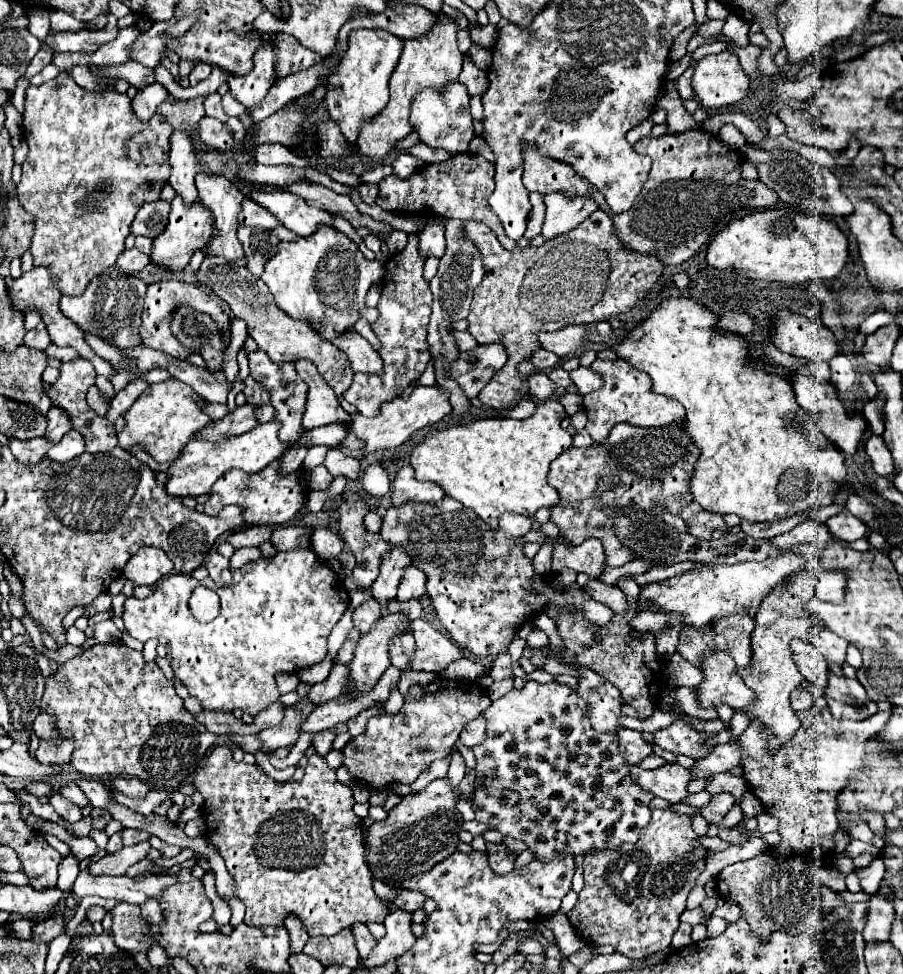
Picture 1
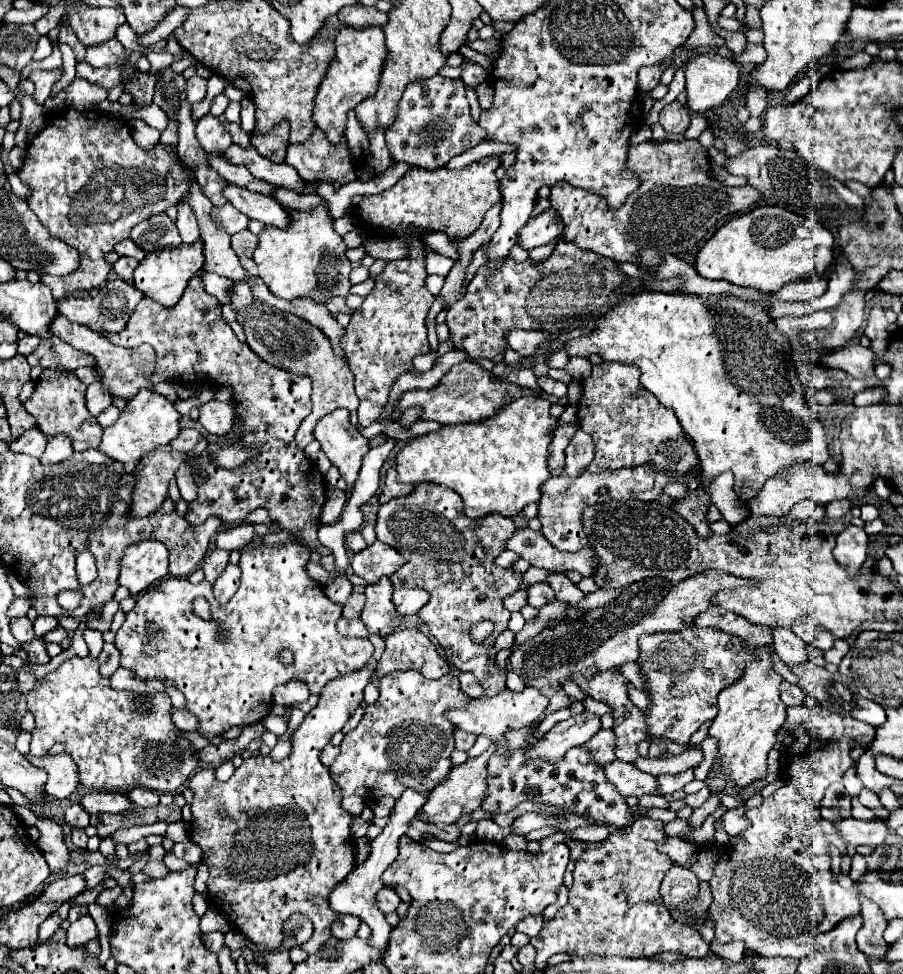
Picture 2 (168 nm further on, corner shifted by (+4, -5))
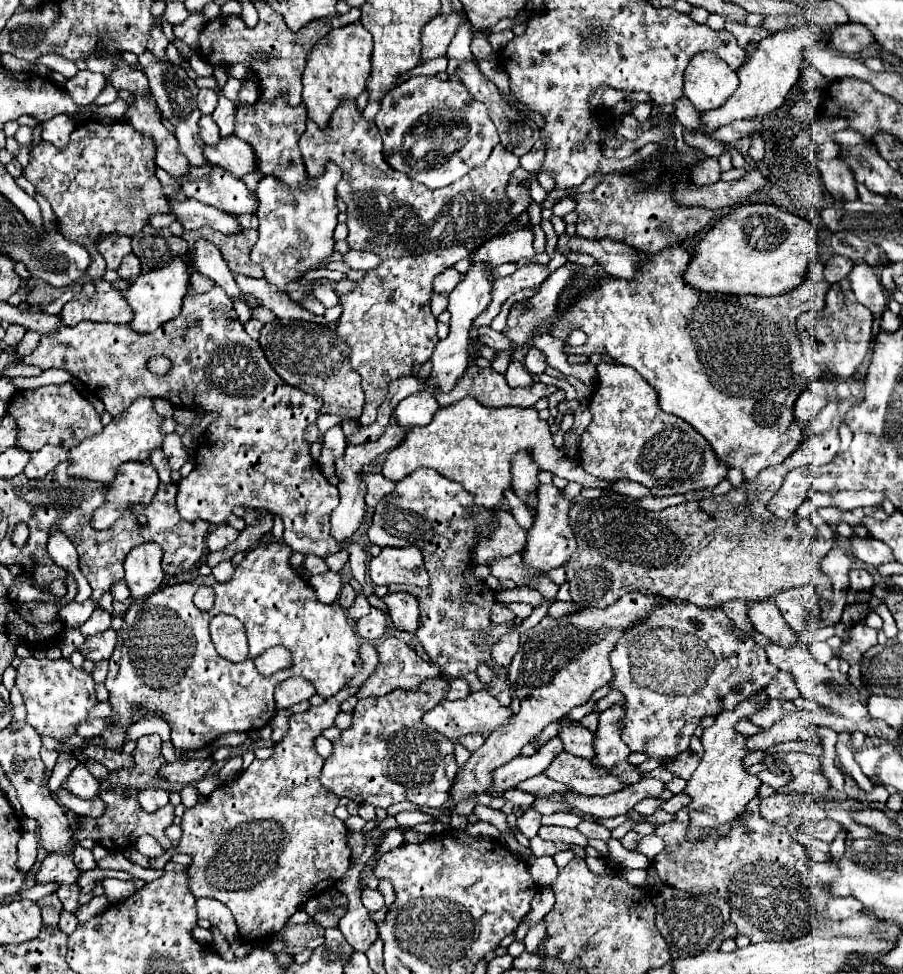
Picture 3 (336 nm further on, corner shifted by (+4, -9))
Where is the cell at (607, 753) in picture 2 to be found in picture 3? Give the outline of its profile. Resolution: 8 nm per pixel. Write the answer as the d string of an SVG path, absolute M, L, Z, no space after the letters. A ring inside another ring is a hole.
M573 722L567 728L563 728L559 734L561 734L561 740L565 740L567 752L571 752L573 756L579 756L579 758L587 758L587 760L595 758L595 750L593 750L595 732L589 732L581 724Z

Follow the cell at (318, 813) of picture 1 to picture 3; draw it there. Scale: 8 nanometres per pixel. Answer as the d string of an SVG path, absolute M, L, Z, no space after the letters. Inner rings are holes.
M363 642L361 656L365 656L367 674L359 672L357 676L353 676L353 680L345 688L341 688L337 696L325 700L321 706L291 716L289 732L279 744L273 746L271 758L253 760L251 766L243 770L233 782L221 784L205 798L205 802L197 802L183 814L183 838L177 850L193 856L193 862L189 866L189 888L197 898L207 896L223 902L231 910L243 940L259 940L277 934L283 924L297 912L297 908L301 908L311 896L317 896L325 888L333 886L333 882L339 882L351 866L347 828L333 814L339 798L329 794L319 782L323 760L321 756L317 758L313 744L323 730L335 726L341 704L349 696L357 694L361 684L369 678L369 672L379 666L377 648L371 642Z

